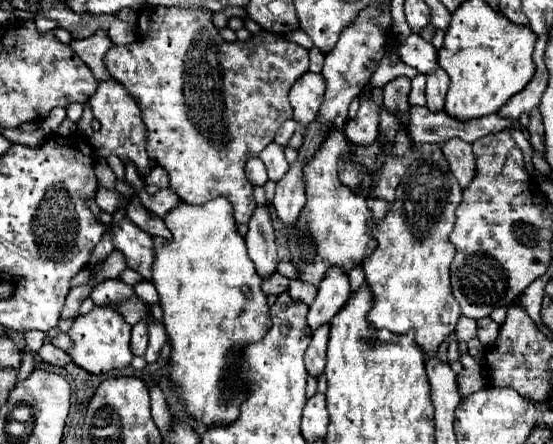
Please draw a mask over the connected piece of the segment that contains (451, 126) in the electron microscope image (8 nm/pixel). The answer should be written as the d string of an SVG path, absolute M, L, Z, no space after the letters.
M410 108L408 132L416 144L436 142L442 144L450 138L462 138L464 142L474 142L486 134L496 134L506 128L514 128L514 122L502 118L500 114L490 114L484 118L460 122L450 118L446 112L430 112L428 108Z

